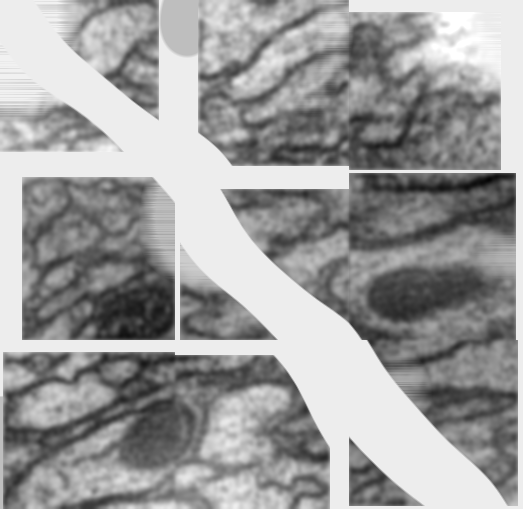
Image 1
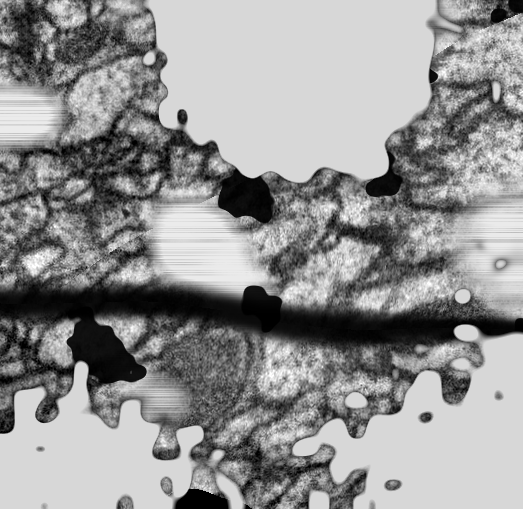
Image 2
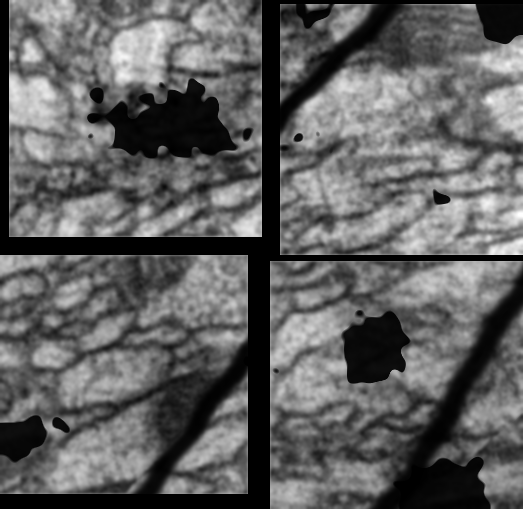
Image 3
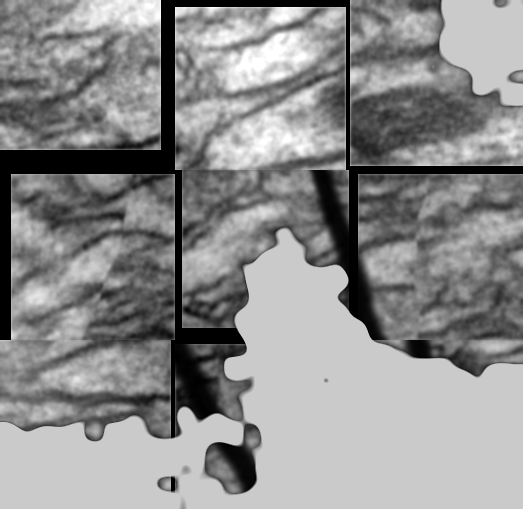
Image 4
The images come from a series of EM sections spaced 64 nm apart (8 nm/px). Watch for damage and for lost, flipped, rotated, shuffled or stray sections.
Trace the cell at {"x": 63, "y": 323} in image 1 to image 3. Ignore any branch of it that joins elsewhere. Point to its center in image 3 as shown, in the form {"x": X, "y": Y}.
{"x": 71, "y": 294}

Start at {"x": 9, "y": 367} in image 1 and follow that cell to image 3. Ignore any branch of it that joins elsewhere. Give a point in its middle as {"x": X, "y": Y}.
{"x": 57, "y": 354}

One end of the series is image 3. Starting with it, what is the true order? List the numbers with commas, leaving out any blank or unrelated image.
3, 4, 2, 1

